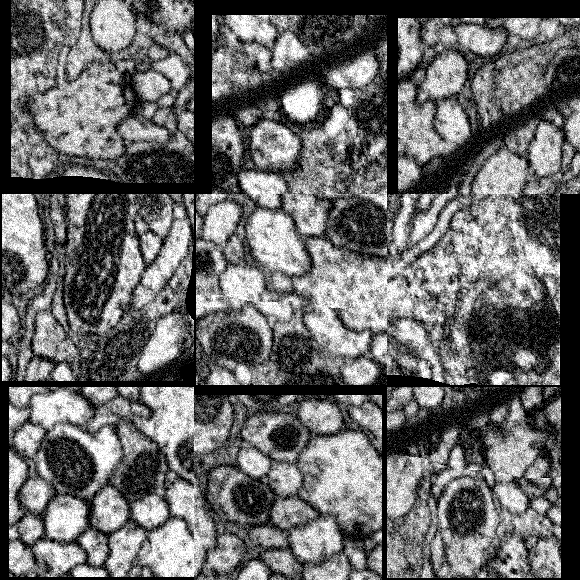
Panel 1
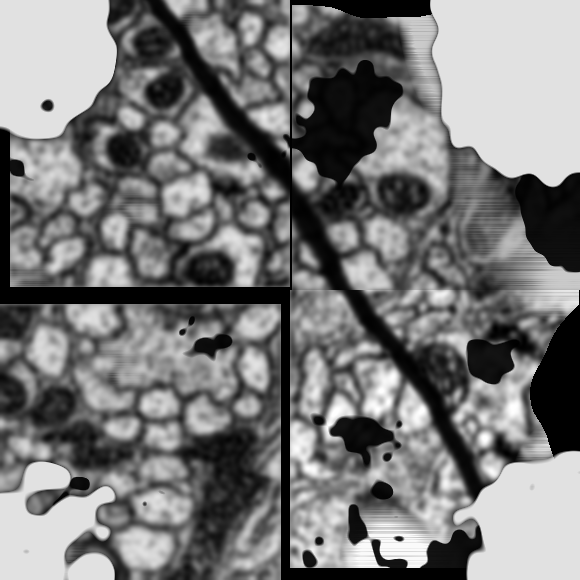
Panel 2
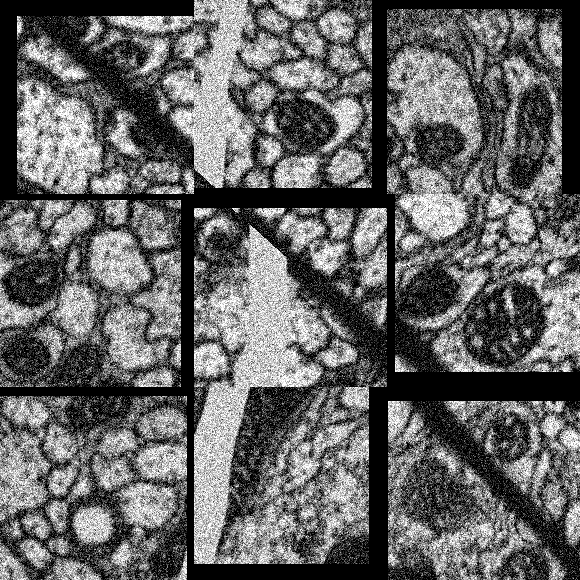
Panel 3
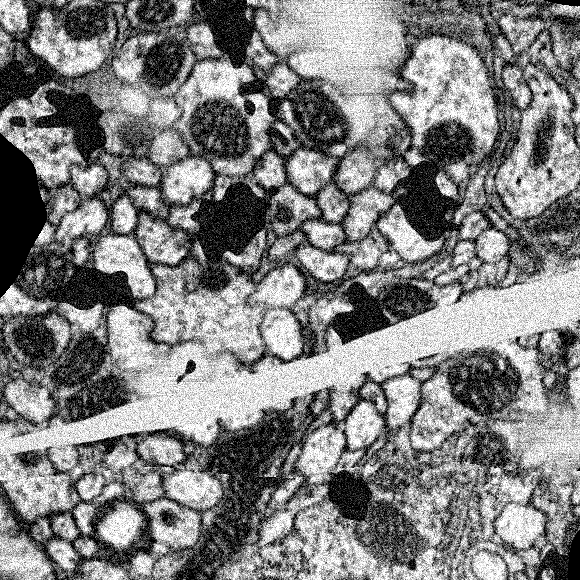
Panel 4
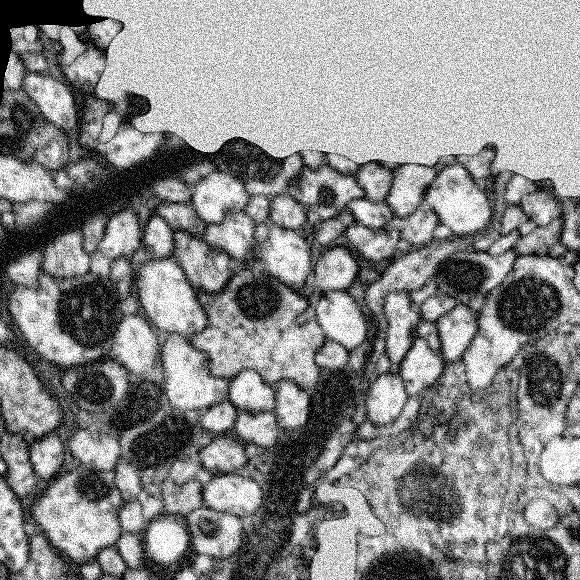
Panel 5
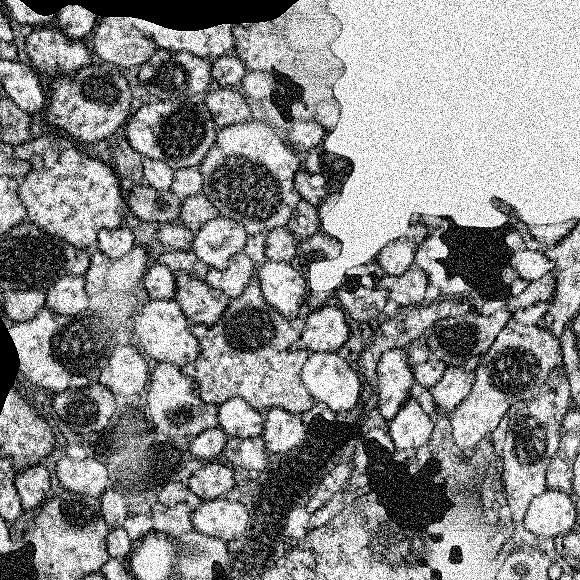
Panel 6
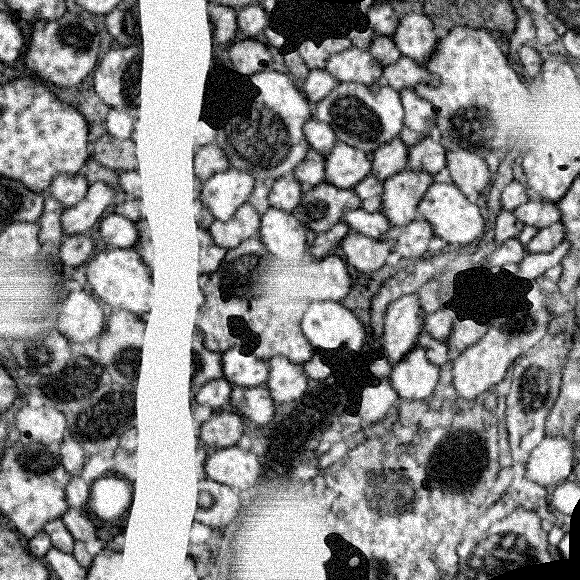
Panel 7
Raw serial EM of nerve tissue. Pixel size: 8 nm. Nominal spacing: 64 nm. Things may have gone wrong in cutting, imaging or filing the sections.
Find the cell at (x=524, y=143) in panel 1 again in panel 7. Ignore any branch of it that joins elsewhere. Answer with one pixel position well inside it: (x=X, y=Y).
(x=404, y=318)

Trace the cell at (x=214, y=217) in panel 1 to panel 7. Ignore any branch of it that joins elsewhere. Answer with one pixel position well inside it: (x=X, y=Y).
(x=78, y=219)

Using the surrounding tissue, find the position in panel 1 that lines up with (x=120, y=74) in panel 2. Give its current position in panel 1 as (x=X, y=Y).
(x=240, y=422)

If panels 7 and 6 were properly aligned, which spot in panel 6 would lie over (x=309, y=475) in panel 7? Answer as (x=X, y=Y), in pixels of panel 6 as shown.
(x=307, y=525)

